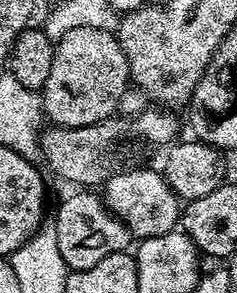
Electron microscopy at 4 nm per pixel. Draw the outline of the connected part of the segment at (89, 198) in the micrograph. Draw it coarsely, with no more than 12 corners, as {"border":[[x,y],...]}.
{"border":[[95,191],[61,202],[58,254],[82,272],[129,247]]}

